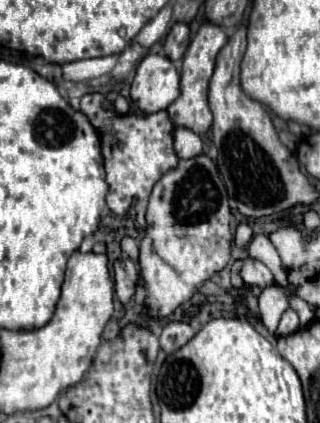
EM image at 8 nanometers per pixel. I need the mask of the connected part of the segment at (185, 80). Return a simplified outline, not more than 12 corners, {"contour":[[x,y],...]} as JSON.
{"contour":[[201,25],[181,69],[181,97],[169,105],[173,125],[207,133],[209,79],[227,35]]}

